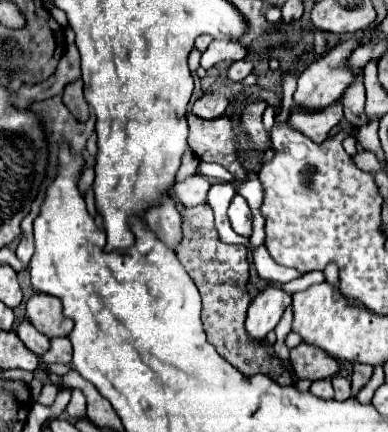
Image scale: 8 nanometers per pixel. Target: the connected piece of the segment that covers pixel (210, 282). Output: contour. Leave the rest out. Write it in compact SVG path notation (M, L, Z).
M202 203L194 209L182 211L182 241L174 249L180 263L186 267L188 275L196 283L202 295L202 323L208 335L208 341L216 351L244 375L264 373L278 381L280 385L292 385L292 373L286 369L278 357L270 355L264 341L252 339L244 329L246 309L252 301L248 293L248 249L246 247L228 247L218 239L214 229L214 215L210 205Z

